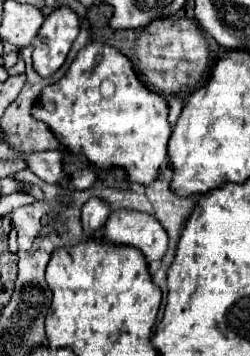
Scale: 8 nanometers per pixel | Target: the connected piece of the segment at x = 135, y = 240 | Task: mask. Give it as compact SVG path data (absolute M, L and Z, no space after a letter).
M120 208L108 218L104 238L114 244L140 248L148 262L162 258L168 248L168 234L164 226L152 214L128 208Z

